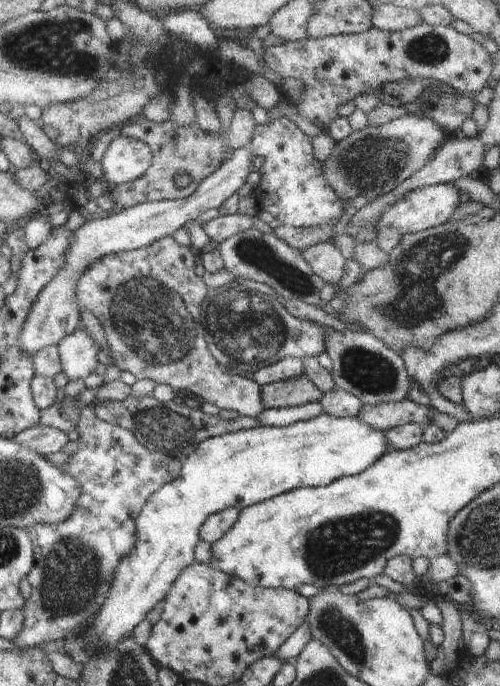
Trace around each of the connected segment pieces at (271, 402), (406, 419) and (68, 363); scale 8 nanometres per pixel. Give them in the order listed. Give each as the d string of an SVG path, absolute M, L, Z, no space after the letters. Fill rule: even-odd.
M306 374L299 378L271 383L262 388L263 402L267 404L267 409L298 407L319 402L324 394Z
M408 398L401 402L383 402L383 404L363 404L361 414L357 416L367 426L385 432L397 426L417 423L421 426L433 420L433 408L419 406Z
M81 326L77 332L73 332L73 334L64 338L58 346L63 364L63 373L70 380L84 379L95 373L95 368L99 366L97 354L102 349L91 338L85 327Z

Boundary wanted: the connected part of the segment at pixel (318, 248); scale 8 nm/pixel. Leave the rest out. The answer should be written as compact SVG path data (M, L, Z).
M324 242L303 250L303 258L314 267L315 274L327 284L335 285L345 276L345 256L332 242Z

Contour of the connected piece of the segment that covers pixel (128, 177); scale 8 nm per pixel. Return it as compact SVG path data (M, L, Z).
M115 134L100 160L109 183L127 184L145 176L154 161L154 152L146 142Z

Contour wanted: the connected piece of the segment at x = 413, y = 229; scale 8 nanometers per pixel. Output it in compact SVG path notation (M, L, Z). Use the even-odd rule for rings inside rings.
M453 184L425 186L425 188L419 188L419 190L409 192L403 200L399 200L395 206L391 206L391 208L381 216L381 220L377 222L377 226L370 230L373 230L378 235L381 230L395 228L395 230L399 230L403 236L423 232L424 230L449 223L459 204L461 204L461 194L459 194L457 186L453 186Z

